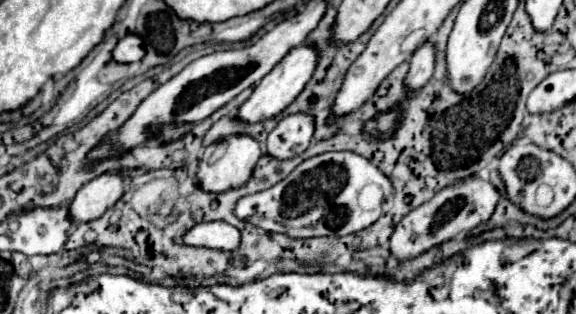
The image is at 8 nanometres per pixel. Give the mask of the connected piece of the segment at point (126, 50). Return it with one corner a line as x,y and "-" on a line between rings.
126,35
124,39
118,41
118,45
112,51
112,59
116,63
134,63
144,57
144,47
142,39
138,35

